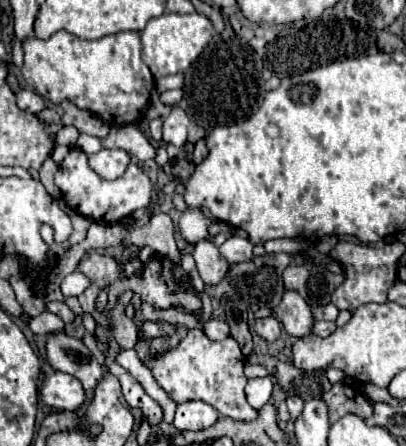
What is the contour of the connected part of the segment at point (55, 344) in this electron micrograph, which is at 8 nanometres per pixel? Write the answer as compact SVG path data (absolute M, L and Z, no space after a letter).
M65 332L49 334L45 348L49 364L59 372L75 376L83 384L87 398L91 398L97 382L101 380L103 366L89 352L89 348L79 338Z

